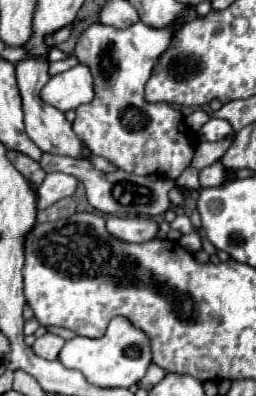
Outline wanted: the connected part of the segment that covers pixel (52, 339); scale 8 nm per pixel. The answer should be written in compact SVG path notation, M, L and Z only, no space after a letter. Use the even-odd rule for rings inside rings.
M47 333L43 337L37 337L35 343L33 343L33 351L43 357L43 359L57 359L59 351L63 349L65 345L65 339L59 337L59 335L53 335L53 333Z

